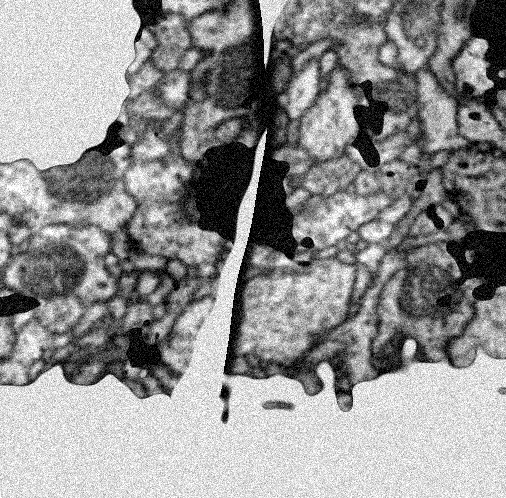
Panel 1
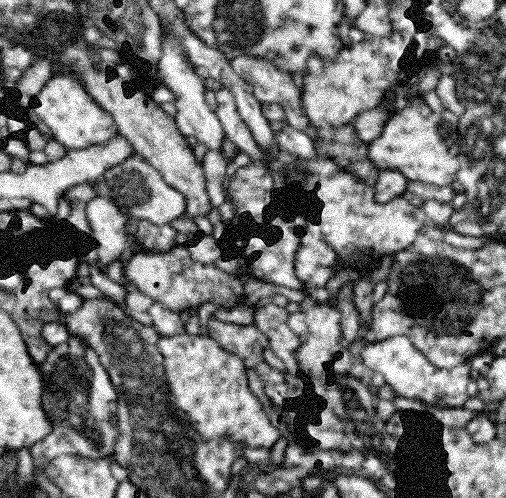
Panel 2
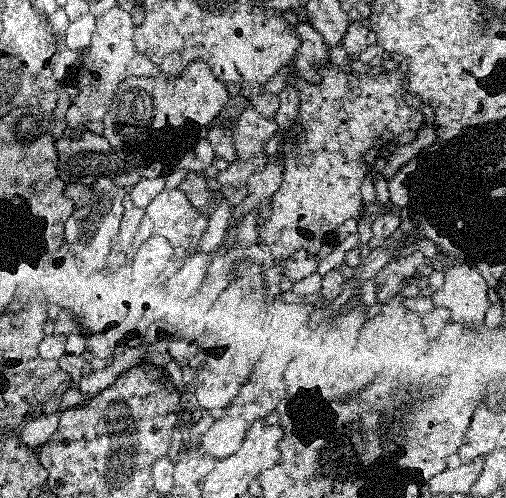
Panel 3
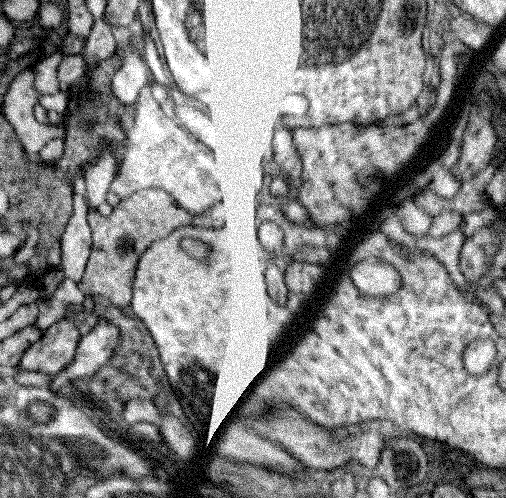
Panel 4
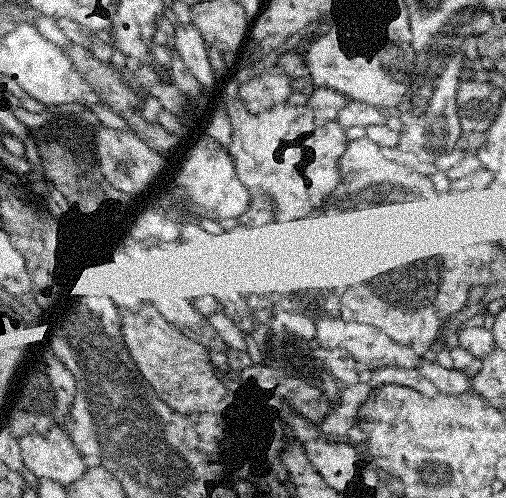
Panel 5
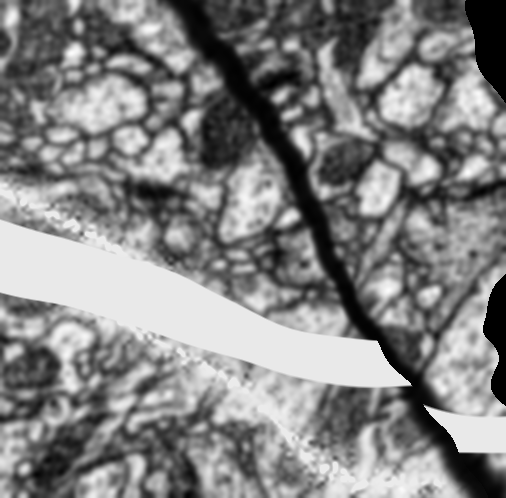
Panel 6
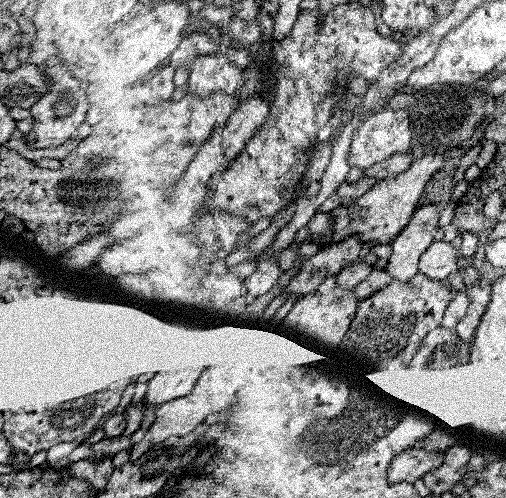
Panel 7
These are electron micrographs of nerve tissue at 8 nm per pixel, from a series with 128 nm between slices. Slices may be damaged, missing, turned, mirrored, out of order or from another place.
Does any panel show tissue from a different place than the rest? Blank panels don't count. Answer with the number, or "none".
4

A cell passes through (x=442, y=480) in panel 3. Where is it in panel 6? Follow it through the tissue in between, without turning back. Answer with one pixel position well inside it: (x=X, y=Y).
(x=221, y=478)

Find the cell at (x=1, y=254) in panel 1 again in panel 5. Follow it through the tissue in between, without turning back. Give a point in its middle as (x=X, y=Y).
(x=480, y=343)

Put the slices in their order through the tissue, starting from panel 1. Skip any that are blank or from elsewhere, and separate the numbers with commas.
1, 6, 2, 5, 7, 3

